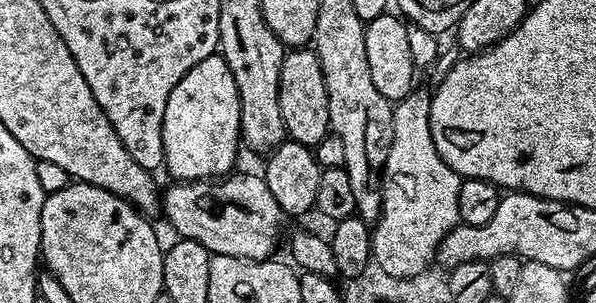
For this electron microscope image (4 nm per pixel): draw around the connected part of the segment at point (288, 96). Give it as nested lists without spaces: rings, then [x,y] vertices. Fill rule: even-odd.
[[[293,48],[288,51],[281,65],[279,80],[279,112],[283,112],[286,135],[292,141],[310,148],[316,148],[323,136],[331,133],[329,129],[329,109],[327,108],[327,84],[323,84],[323,68],[319,64],[317,51],[312,48]]]

